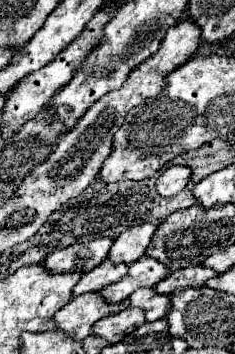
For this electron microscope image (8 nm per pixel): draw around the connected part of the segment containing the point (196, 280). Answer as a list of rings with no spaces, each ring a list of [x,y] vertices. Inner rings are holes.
[[[189,266],[183,270],[175,270],[173,274],[169,274],[163,282],[159,282],[157,286],[153,286],[153,290],[157,294],[171,294],[175,290],[181,288],[189,288],[189,286],[203,286],[205,280],[213,278],[217,272],[207,270],[205,266]]]

